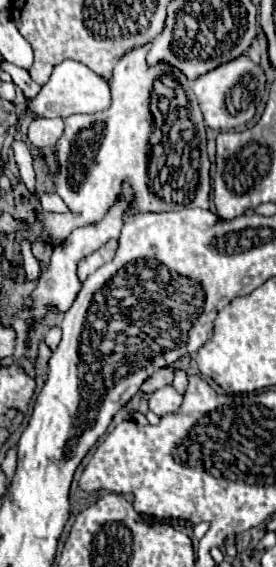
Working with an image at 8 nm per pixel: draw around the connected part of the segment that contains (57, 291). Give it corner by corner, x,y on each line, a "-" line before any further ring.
124,186
120,198
116,200
116,206
112,206
112,210
108,210
108,214
92,224
92,226
82,226
82,228
76,228
72,230
72,234
58,246
54,246
54,252
52,252
52,258
50,258
50,268
42,272
42,278
40,282
36,284
36,290
34,290
34,308
30,310
22,310
20,316
28,322
28,326
32,328
32,322
34,320
40,320
50,306
56,306
58,310
68,310
72,306
72,302
76,300
76,294
80,292
80,280
76,276
76,264
80,258
96,252
100,246
104,246
110,238
118,238
120,236
120,230
122,230
122,224
124,224
124,216
128,214
128,206
132,206
132,190
128,190
128,186

